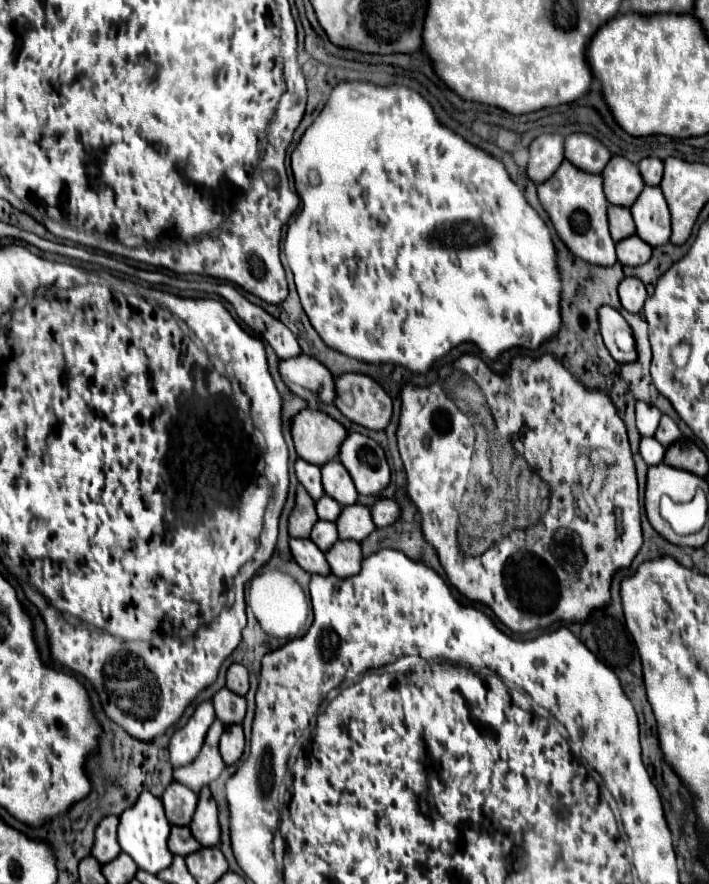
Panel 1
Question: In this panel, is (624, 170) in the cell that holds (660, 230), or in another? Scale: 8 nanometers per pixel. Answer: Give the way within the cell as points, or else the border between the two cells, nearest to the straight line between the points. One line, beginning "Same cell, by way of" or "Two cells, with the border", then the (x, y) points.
Two cells, with the border (630, 208), (647, 185)

